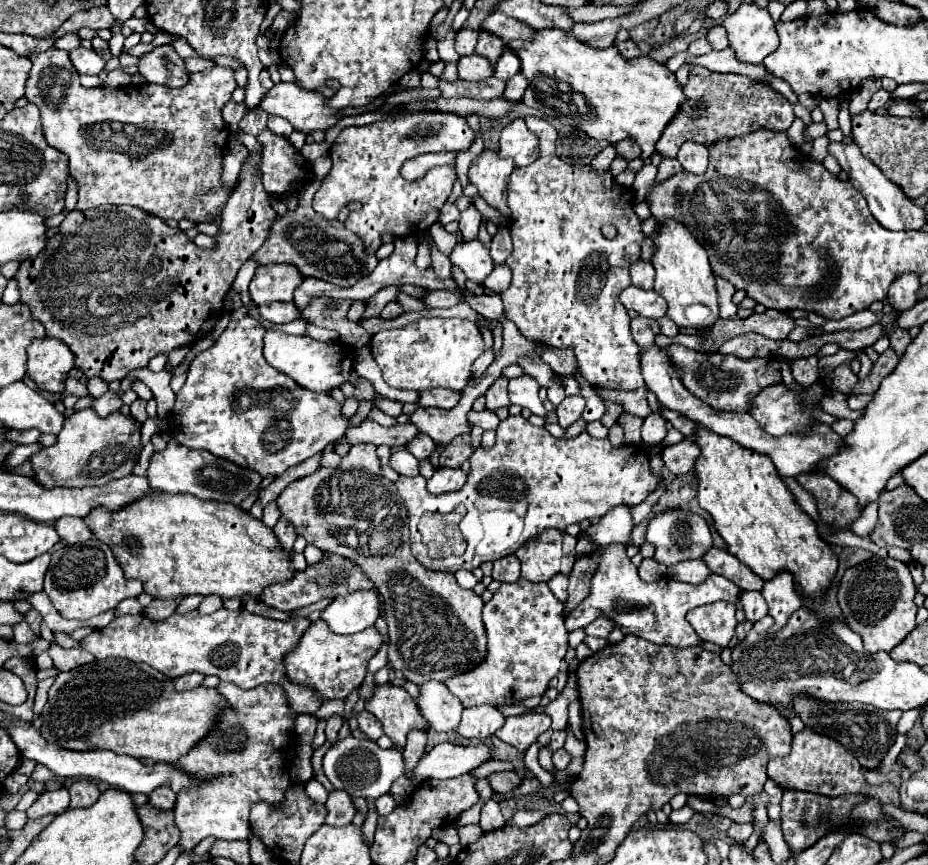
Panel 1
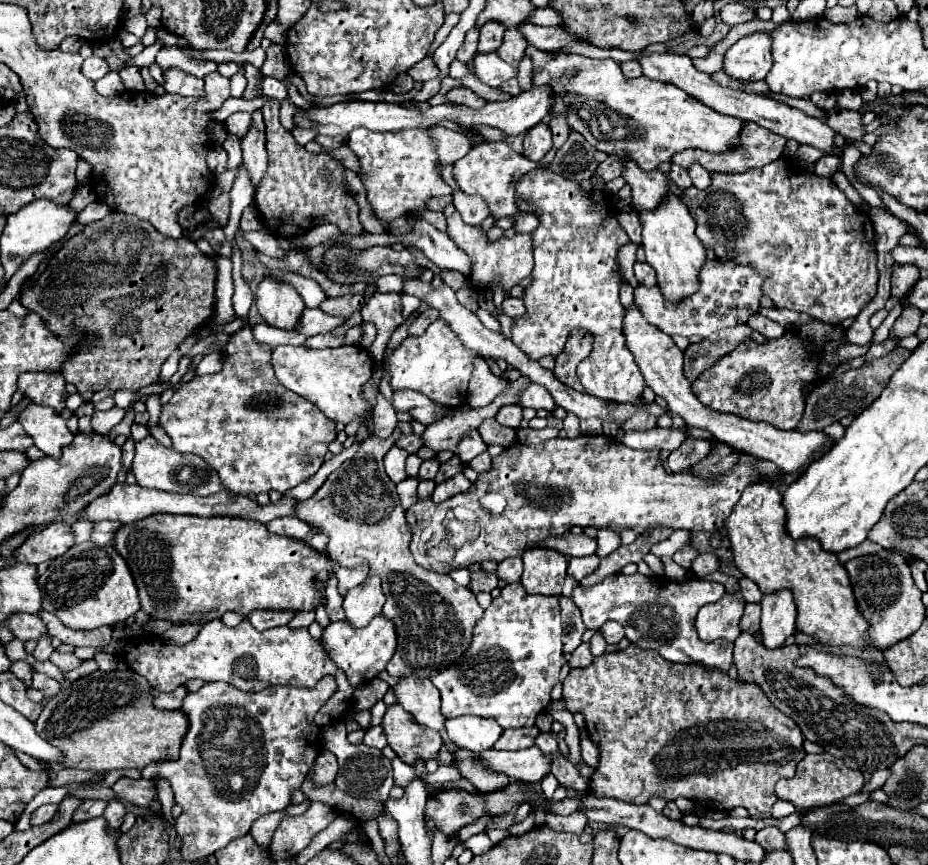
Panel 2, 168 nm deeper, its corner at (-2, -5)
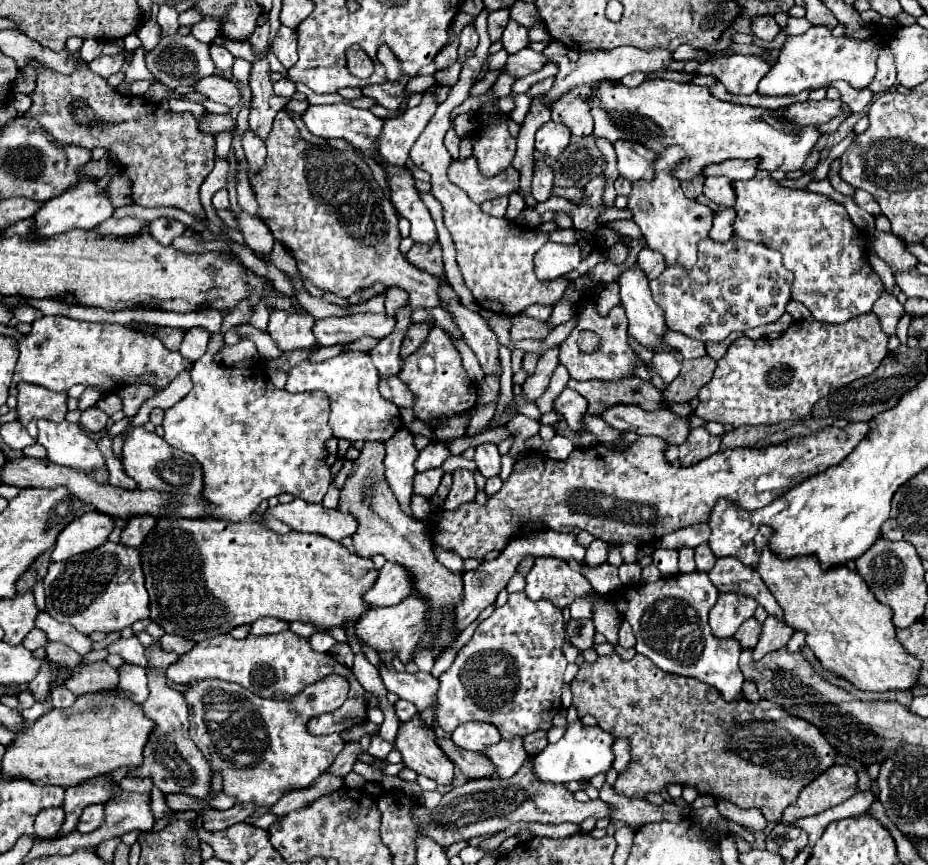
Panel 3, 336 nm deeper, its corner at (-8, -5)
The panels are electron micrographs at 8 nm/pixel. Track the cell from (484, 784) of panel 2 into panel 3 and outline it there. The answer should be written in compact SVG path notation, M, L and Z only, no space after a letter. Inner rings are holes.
M438 738L436 740L442 748L442 752L448 756L448 760L458 766L470 780L474 778L490 778L492 776L492 762L484 758L484 754L472 754L470 750L460 750L452 744L450 738Z

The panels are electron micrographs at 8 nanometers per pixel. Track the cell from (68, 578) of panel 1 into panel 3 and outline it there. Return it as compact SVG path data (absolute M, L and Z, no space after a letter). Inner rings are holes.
M106 542L86 556L82 554L66 562L52 562L44 576L44 590L46 612L54 620L72 624L84 634L124 630L138 620L146 620L150 614L140 552L124 544Z

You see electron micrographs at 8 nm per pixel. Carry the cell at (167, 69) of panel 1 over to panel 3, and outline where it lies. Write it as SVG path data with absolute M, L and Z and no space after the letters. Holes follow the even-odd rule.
M218 74L200 80L194 88L200 94L204 94L206 98L210 98L214 102L220 102L220 104L226 104L230 108L236 106L240 102L240 98L242 98L240 86L234 80L226 80L222 76L218 76Z

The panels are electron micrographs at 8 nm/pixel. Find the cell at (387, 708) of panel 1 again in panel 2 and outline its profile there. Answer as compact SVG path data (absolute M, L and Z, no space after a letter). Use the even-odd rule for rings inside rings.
M398 702L388 706L382 718L382 728L388 738L388 746L406 764L412 764L418 758L424 758L424 760L434 758L438 748L442 746L440 734L424 726L418 726L414 718L406 710L402 710Z

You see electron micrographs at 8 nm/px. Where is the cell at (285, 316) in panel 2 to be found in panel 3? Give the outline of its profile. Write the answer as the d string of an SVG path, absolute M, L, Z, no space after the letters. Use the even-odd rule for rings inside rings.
M272 310L268 334L272 336L272 340L282 352L310 350L318 344L312 334L314 322L316 322L314 316L308 312L306 314L284 314L284 310Z

